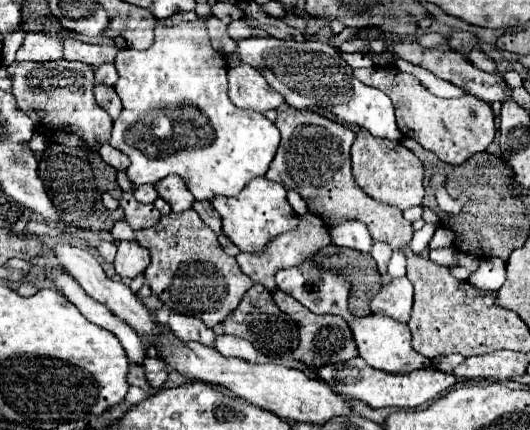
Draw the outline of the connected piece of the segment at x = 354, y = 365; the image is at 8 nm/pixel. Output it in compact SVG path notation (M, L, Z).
M356 356L348 362L322 366L318 370L318 376L324 382L328 382L336 394L342 394L342 396L352 398L352 400L362 400L362 402L370 404L372 408L386 408L386 406L390 406L390 408L416 408L428 400L434 400L438 394L452 388L454 384L464 382L464 380L458 380L452 372L446 374L446 372L438 372L434 368L394 376L394 374L386 374L382 370L376 370L376 368L370 368L366 364L366 360L360 356Z

